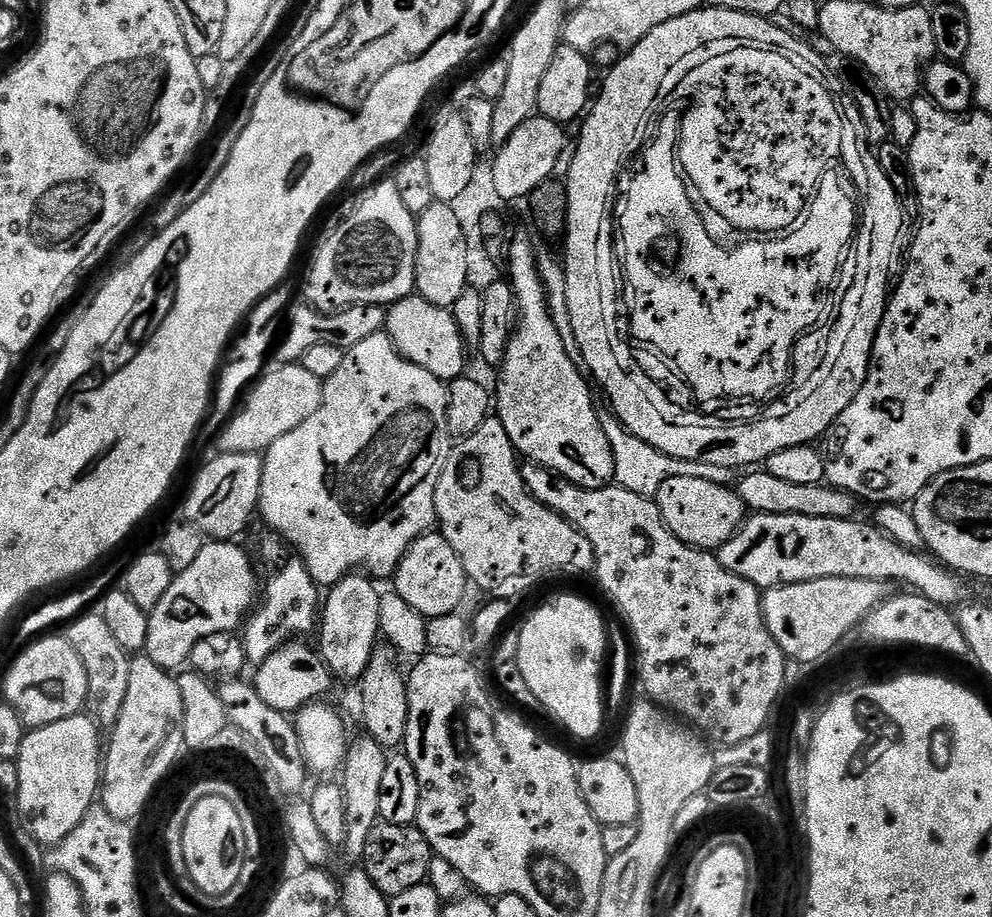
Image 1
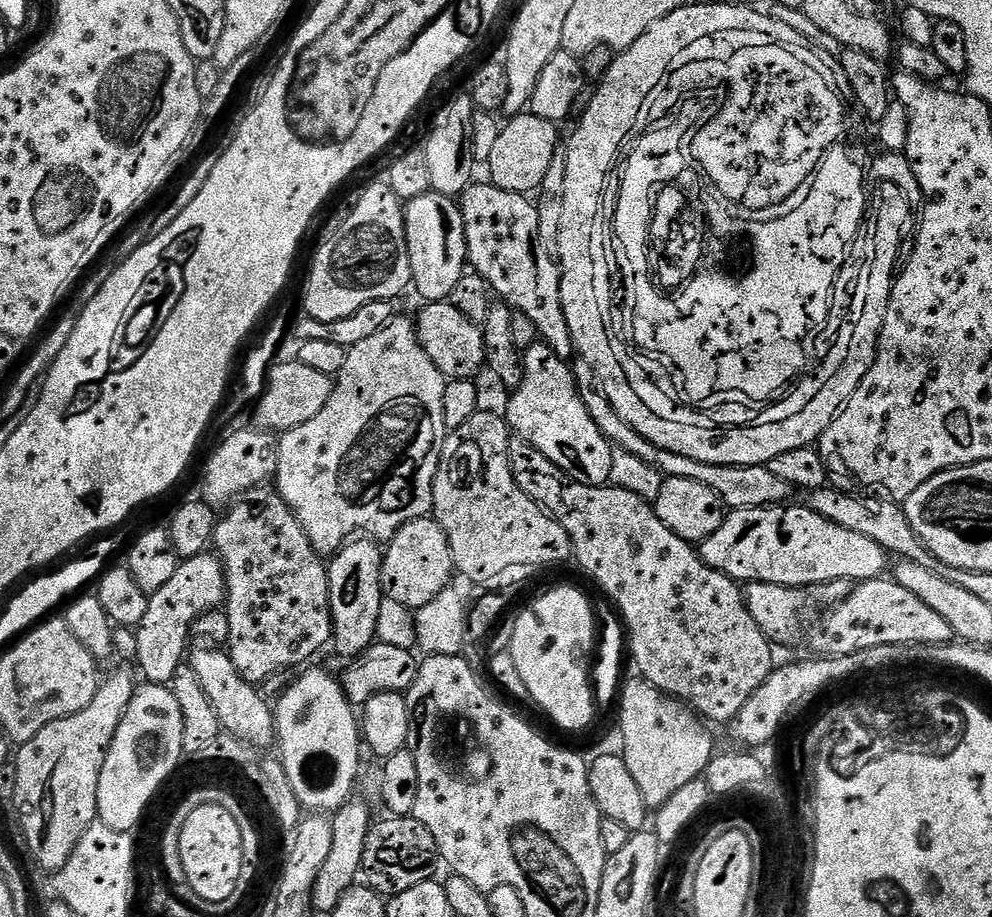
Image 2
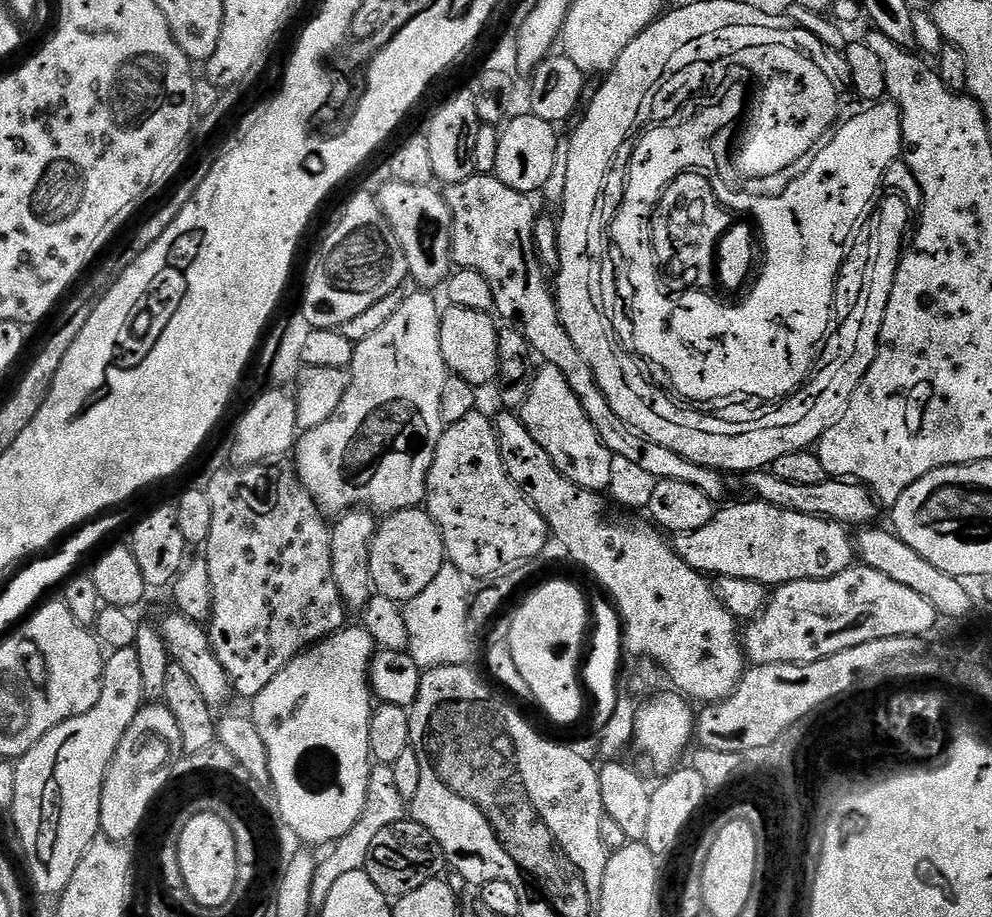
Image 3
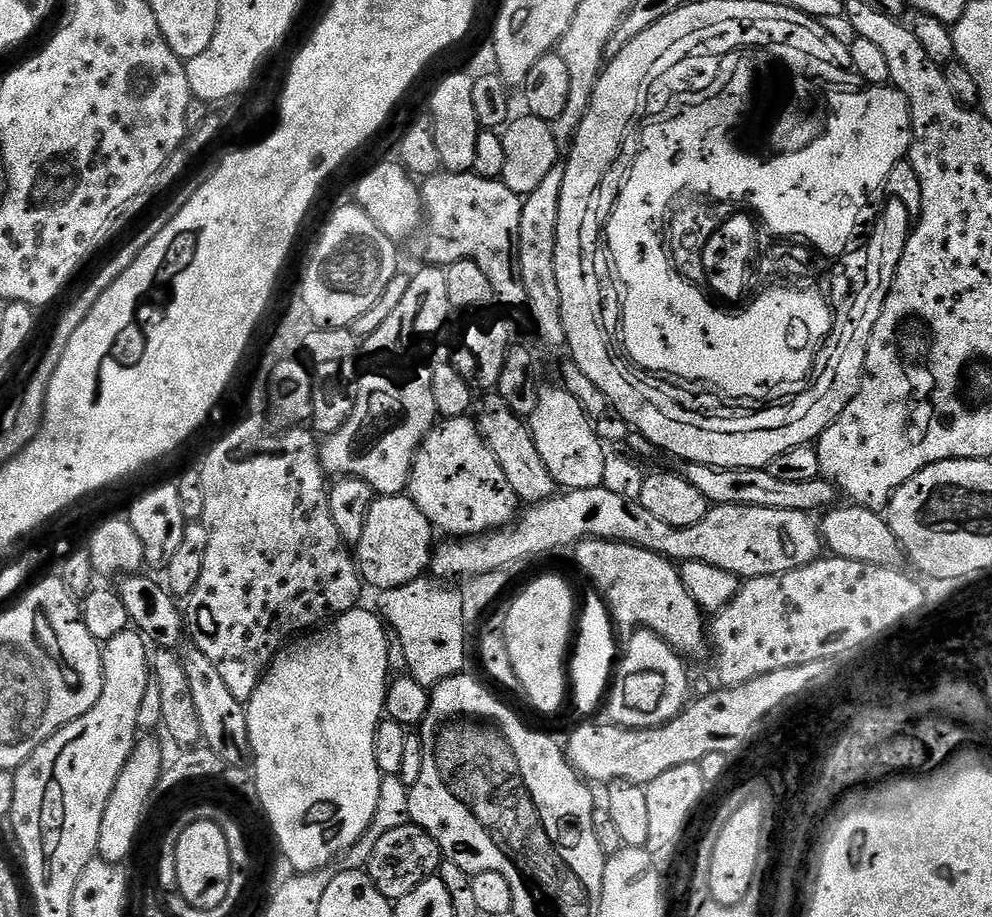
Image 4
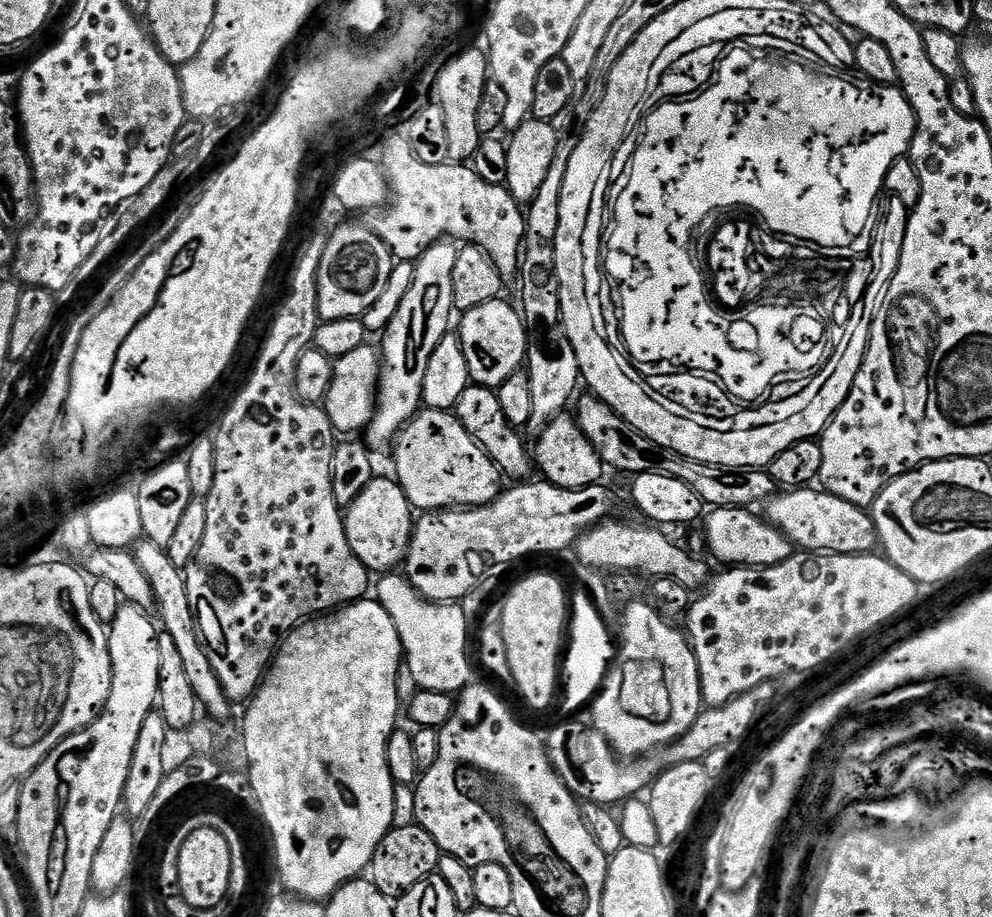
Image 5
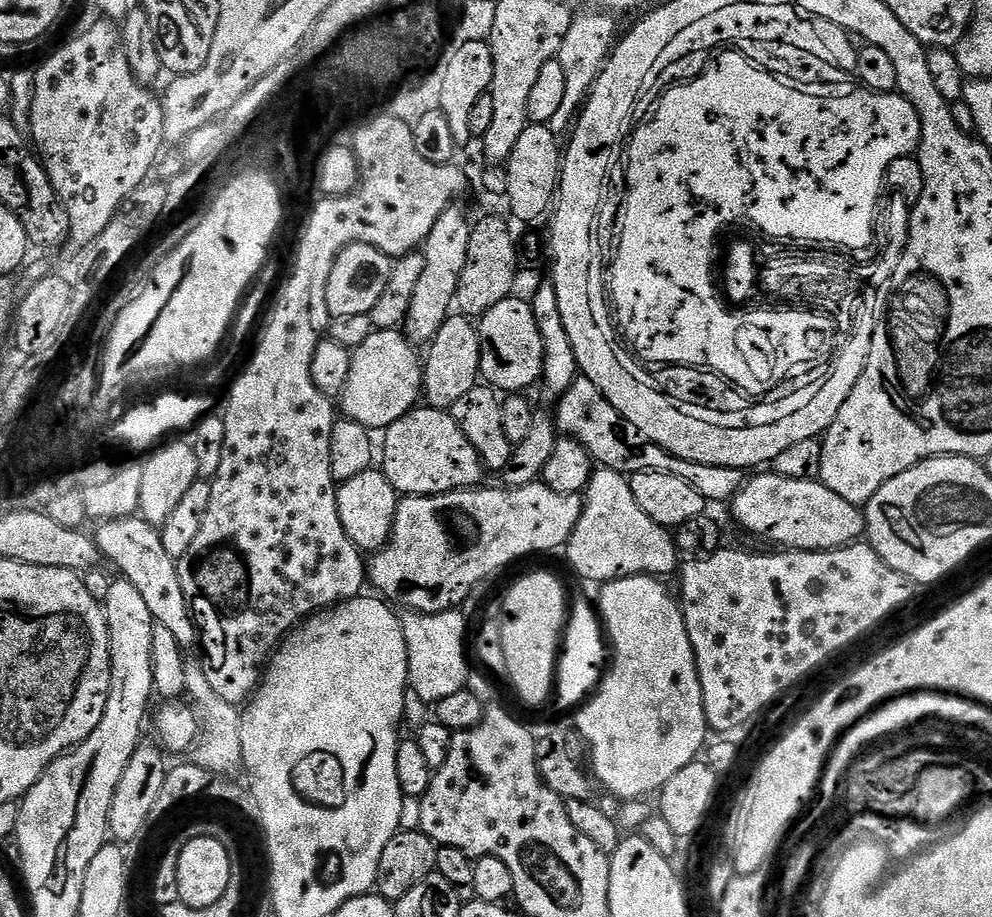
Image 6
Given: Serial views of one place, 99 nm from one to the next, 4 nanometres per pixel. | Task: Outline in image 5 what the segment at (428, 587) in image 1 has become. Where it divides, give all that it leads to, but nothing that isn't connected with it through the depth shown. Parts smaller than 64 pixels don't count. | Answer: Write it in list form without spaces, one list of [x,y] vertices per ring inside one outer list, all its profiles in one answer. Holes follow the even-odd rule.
[[[380,475],[368,483],[366,490],[362,490],[344,512],[346,542],[350,542],[350,550],[358,554],[358,562],[372,574],[388,574],[403,565],[408,558],[413,527],[414,509],[402,486],[395,479],[388,477],[387,480]]]

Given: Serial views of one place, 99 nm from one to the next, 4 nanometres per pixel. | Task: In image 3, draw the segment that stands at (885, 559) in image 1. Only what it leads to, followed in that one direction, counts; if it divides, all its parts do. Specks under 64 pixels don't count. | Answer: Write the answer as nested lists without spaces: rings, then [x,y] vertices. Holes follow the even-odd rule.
[[[751,502],[752,504],[732,504],[729,508],[721,507],[702,526],[702,530],[694,530],[677,535],[674,540],[676,552],[695,572],[707,574],[709,577],[750,578],[765,586],[775,586],[799,580],[821,580],[834,578],[834,574],[842,574],[842,570],[853,567],[854,540],[849,529],[836,520],[826,520],[823,516],[807,516],[797,512],[784,512],[772,504]]]

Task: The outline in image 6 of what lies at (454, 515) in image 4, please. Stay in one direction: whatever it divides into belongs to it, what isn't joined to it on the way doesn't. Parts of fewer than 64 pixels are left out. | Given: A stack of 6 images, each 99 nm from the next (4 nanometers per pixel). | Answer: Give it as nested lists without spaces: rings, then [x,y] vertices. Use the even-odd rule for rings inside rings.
[[[417,406],[383,433],[384,477],[401,497],[437,496],[456,492],[460,488],[474,488],[486,476],[478,450],[454,422],[451,411],[431,406]]]

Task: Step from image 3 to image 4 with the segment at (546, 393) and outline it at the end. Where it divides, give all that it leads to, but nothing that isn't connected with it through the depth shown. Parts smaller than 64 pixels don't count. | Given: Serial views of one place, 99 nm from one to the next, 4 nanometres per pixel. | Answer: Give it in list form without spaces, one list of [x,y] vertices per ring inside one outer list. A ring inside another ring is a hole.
[[[545,387],[541,391],[534,414],[530,418],[530,427],[534,446],[542,462],[546,462],[546,470],[550,470],[561,489],[601,487],[605,469],[605,445],[597,436],[592,421],[582,410],[578,398],[574,398],[574,394],[570,394],[567,388]]]

